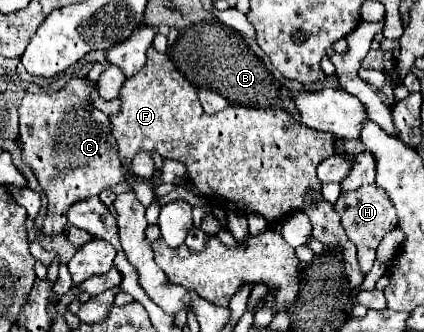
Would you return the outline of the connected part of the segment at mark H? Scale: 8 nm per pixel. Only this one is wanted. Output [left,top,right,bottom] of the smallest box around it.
[333,184,397,274]

